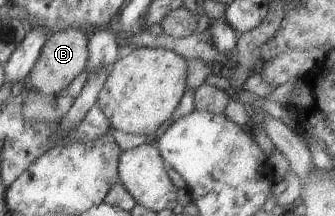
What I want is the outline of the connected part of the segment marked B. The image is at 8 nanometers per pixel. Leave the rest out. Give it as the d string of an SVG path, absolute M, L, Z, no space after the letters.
M66 28L51 32L27 76L27 86L46 95L58 95L87 66L87 43L86 34L78 28Z

